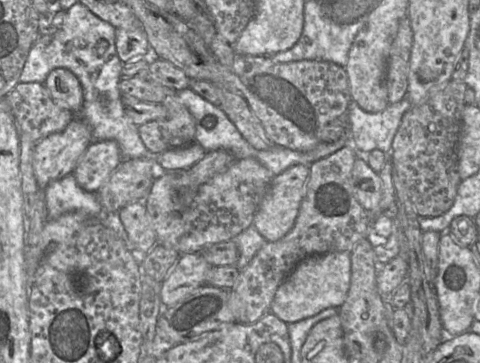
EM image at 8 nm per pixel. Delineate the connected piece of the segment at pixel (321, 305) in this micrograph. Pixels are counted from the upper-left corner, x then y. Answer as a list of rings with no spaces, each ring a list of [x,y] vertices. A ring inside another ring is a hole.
[[[329,252],[301,260],[278,287],[270,311],[287,324],[315,316],[327,308],[339,309],[351,281],[351,252]]]

